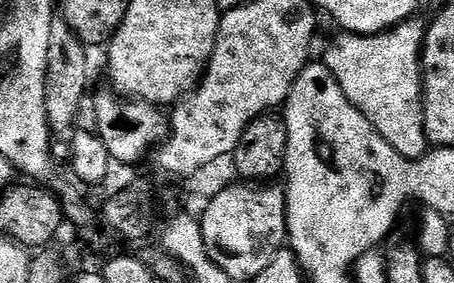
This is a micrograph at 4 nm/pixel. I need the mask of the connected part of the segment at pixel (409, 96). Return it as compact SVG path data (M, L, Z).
M411 18L405 20L403 24L398 24L394 28L388 29L387 32L378 32L375 36L338 34L338 37L334 40L334 45L327 50L326 57L324 57L326 69L333 74L336 82L340 86L340 90L342 90L348 98L348 102L350 102L360 114L364 114L364 118L368 118L368 122L372 122L372 126L384 138L384 142L388 142L400 155L409 160L418 160L428 151L428 141L426 139L426 131L424 130L424 122L422 121L422 42L426 39L427 25L425 23L421 24L420 21L421 19Z

